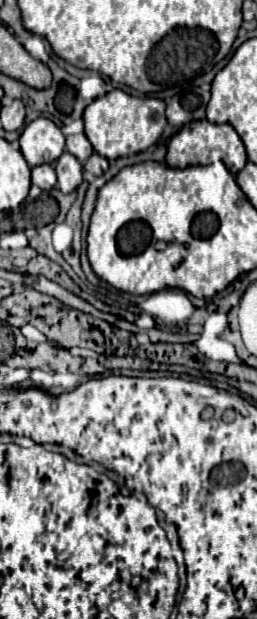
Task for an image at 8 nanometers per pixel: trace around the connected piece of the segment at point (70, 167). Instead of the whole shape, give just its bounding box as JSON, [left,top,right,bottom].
[54,152,82,194]

